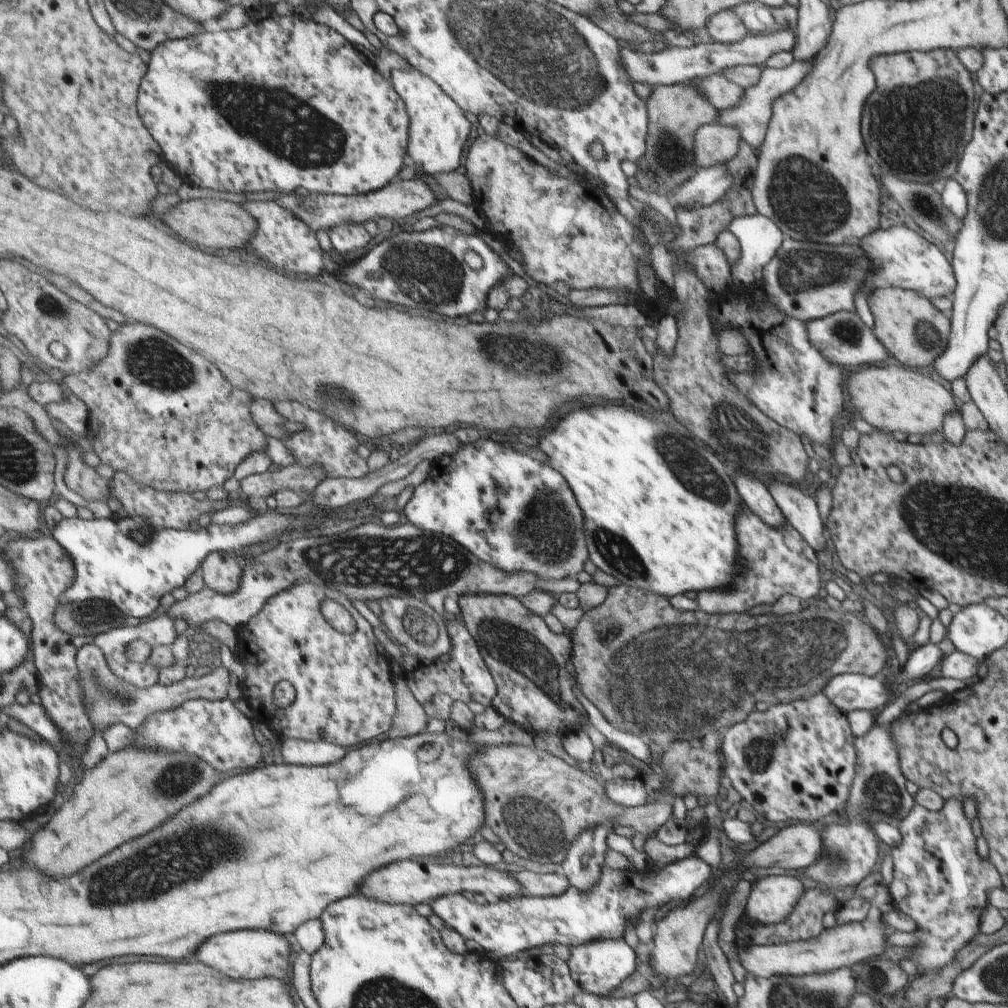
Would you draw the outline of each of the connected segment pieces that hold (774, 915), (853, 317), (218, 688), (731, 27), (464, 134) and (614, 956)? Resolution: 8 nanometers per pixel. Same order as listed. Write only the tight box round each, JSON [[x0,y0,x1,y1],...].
[[745,875,805,923],[806,310,887,366],[78,644,230,770],[709,10,750,43],[391,69,472,177],[567,938,637,997]]

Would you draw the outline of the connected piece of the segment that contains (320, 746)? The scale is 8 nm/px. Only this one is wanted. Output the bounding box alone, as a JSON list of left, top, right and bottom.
[282,738,348,766]

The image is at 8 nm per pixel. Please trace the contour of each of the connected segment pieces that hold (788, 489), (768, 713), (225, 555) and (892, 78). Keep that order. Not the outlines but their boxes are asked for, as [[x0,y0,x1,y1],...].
[[768,479,827,557],[721,692,857,822],[203,551,245,595],[861,49,977,182]]

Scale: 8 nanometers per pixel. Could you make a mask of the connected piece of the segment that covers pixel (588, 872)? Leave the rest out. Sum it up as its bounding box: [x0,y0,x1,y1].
[560,824,613,893]

